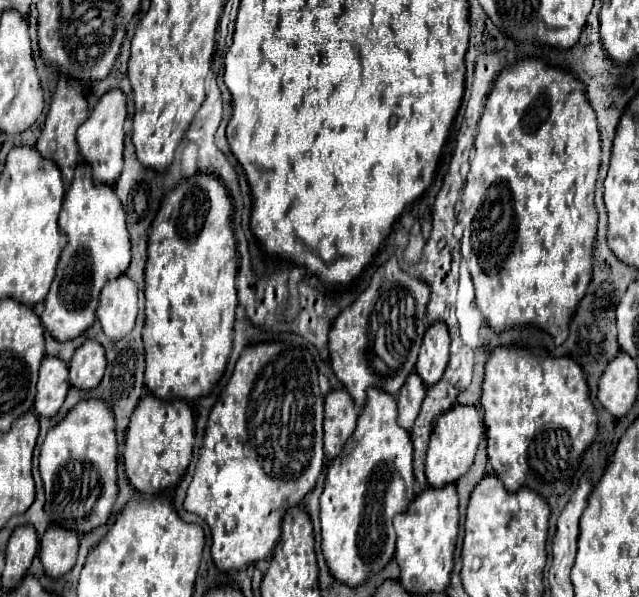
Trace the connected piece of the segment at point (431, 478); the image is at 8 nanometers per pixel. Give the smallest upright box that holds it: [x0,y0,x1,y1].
[424,404,484,488]

